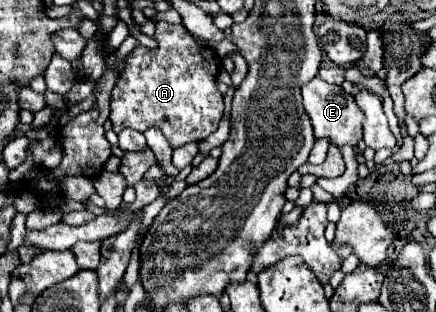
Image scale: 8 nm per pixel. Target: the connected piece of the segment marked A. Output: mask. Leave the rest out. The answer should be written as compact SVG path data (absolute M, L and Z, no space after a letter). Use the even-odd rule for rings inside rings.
M156 23L154 39L158 41L158 49L136 47L128 53L124 61L124 69L118 75L118 81L110 95L110 121L112 127L132 127L136 131L146 131L148 127L156 127L164 133L170 147L182 147L190 141L200 143L210 133L218 129L218 123L224 113L224 97L216 87L216 77L220 71L220 57L212 47L204 47L198 43L182 23Z

